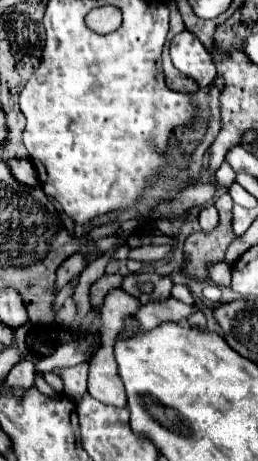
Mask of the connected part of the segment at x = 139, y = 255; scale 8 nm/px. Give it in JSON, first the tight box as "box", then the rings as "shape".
{"box":[129,245,169,263],"shape":[[[145,245],[145,247],[135,247],[129,251],[129,259],[147,263],[147,261],[159,261],[169,253],[169,245]]]}

